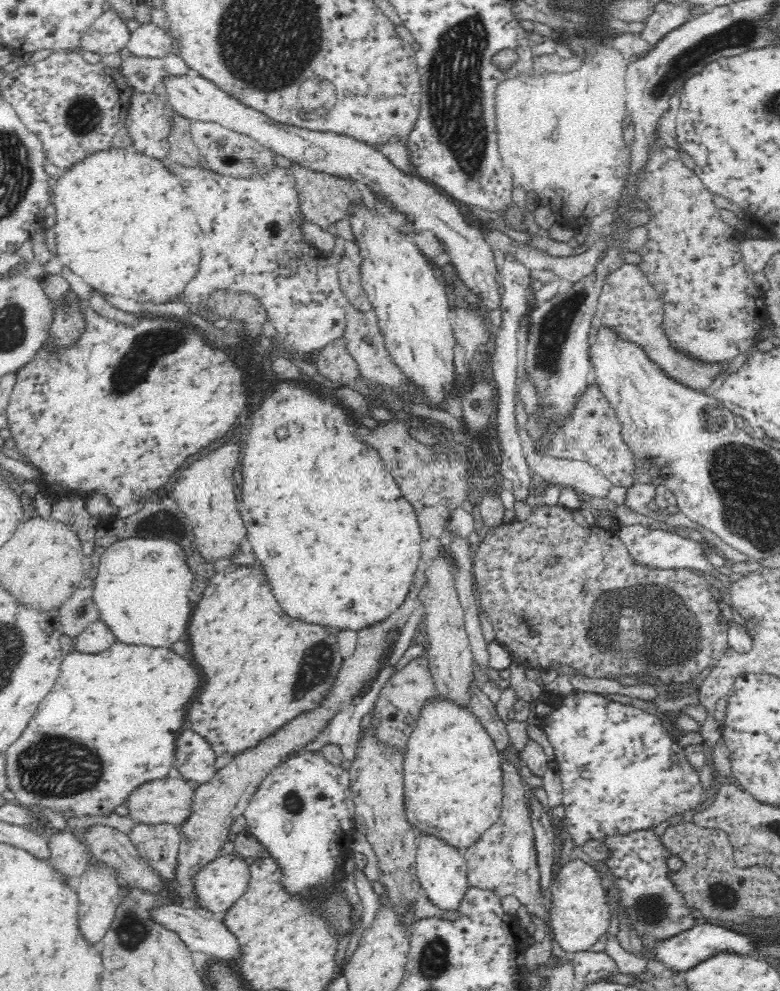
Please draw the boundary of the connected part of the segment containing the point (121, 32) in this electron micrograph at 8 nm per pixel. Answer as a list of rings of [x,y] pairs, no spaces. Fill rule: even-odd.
[[[111,9],[96,18],[90,30],[86,30],[80,51],[91,51],[101,55],[119,52],[128,45],[131,34],[126,19]]]

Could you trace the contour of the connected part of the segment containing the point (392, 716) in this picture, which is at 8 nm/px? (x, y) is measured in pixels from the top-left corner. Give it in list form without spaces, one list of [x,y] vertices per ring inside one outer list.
[[[424,655],[414,658],[394,672],[385,684],[372,712],[372,724],[376,727],[380,740],[385,744],[391,744],[395,750],[404,751],[407,747],[407,740],[416,726],[422,706],[428,702],[428,698],[434,698],[436,695],[438,694]]]

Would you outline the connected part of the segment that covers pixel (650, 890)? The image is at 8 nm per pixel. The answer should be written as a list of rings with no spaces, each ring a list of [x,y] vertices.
[[[652,830],[626,837],[607,837],[603,840],[603,844],[612,849],[612,858],[605,862],[616,875],[614,881],[620,887],[622,905],[630,913],[632,928],[636,929],[640,938],[643,935],[652,935],[656,941],[692,928],[695,921],[691,915],[692,909],[667,877],[669,869],[666,858],[669,854],[662,848],[660,838]]]

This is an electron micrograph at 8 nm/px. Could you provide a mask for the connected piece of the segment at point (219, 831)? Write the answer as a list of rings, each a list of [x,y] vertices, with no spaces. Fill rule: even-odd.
[[[384,620],[363,626],[357,630],[358,640],[355,649],[348,657],[343,657],[336,678],[333,678],[332,687],[328,694],[314,705],[312,710],[298,714],[290,722],[284,723],[274,734],[260,741],[253,748],[246,749],[240,754],[233,755],[233,759],[222,769],[216,771],[214,776],[195,788],[188,818],[178,826],[180,842],[176,866],[173,870],[173,882],[171,883],[175,900],[183,905],[196,909],[196,911],[210,916],[207,910],[203,910],[198,899],[198,893],[194,889],[194,878],[216,860],[228,842],[230,828],[236,822],[238,816],[245,813],[248,804],[262,780],[285,760],[288,754],[296,753],[296,750],[304,746],[312,745],[323,732],[324,728],[338,715],[348,704],[355,704],[361,698],[368,687],[375,681],[380,670],[397,655],[401,648],[400,640],[403,631],[397,629],[391,620]]]

